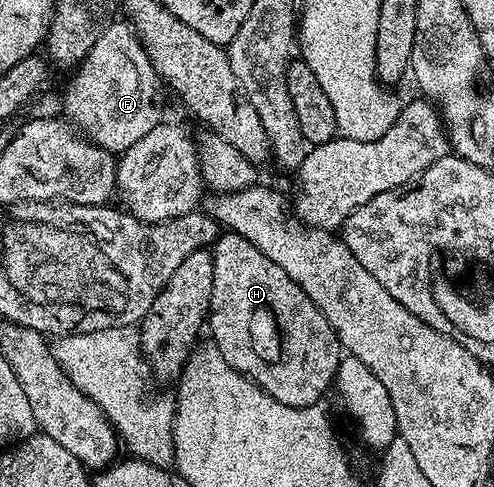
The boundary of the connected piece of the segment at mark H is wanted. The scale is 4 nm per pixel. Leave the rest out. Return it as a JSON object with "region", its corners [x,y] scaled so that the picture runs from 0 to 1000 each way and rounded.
{"region":[[[464,472],[439,476],[429,507],[433,540],[433,585],[427,591],[421,655],[445,651],[445,663],[474,663],[498,680],[498,737],[494,754],[474,754],[494,774],[506,776],[534,807],[575,834],[619,840],[650,825],[648,817],[670,797],[680,776],[682,756],[694,731],[694,717],[682,684],[660,661],[654,637],[619,606],[593,569],[579,563],[567,544],[555,540],[514,497]]]}

